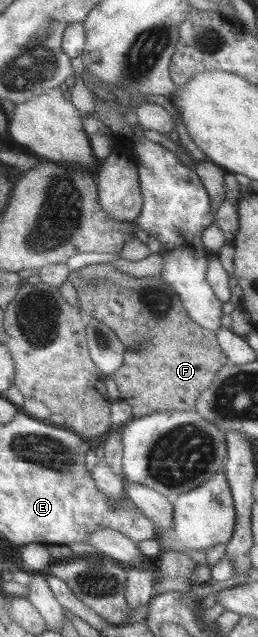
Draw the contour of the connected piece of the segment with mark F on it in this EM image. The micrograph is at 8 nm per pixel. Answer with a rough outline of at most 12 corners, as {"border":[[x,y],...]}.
{"border":[[70,274],[125,346],[134,416],[195,411],[230,363],[161,276]]}

